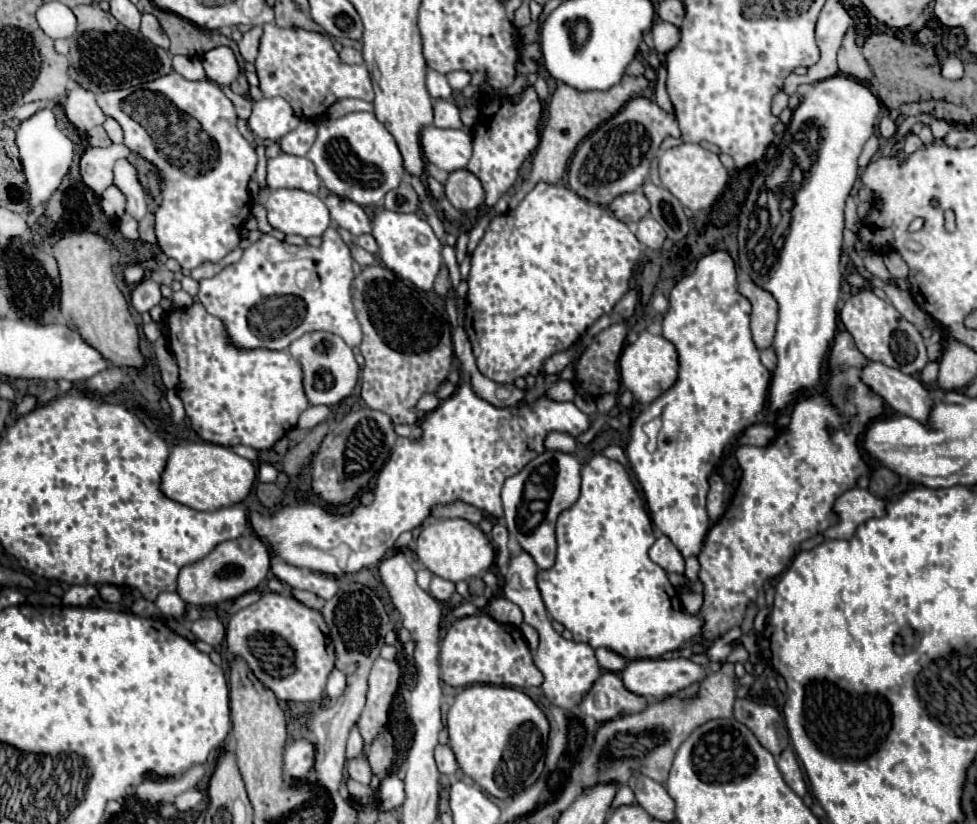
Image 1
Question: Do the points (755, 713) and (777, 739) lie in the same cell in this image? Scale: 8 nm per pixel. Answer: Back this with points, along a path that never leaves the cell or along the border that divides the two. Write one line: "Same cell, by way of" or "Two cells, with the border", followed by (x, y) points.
Same cell, by way of (766, 735)

